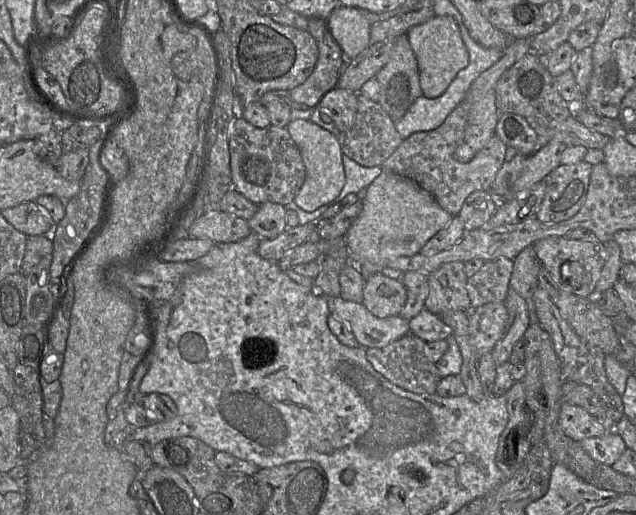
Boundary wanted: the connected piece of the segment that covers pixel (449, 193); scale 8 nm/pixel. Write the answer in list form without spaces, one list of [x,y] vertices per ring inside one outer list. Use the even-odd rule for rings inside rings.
[[[458,105],[438,128],[415,132],[405,138],[382,163],[382,169],[413,180],[429,192],[442,209],[452,216],[457,216],[470,194],[476,191],[490,192],[495,176],[505,162],[507,148],[495,134],[470,162],[458,162],[454,158],[454,152],[462,142],[465,126],[466,112],[461,105]]]

